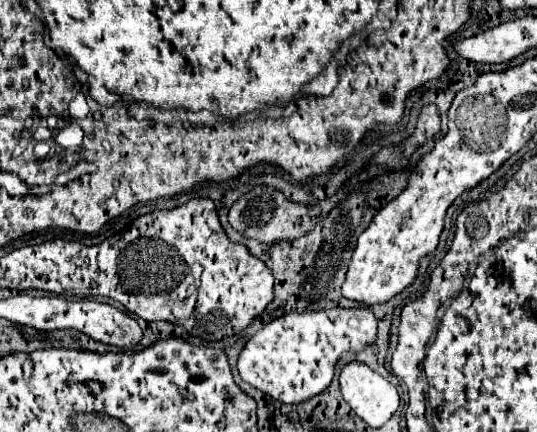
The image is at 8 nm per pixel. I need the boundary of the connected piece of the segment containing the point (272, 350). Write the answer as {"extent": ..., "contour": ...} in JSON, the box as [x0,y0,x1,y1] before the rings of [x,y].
{"extent":[237,307,377,405],"contour":[[[357,307],[357,309],[323,309],[315,313],[287,313],[283,317],[271,319],[261,331],[257,331],[241,349],[237,359],[237,369],[243,381],[253,385],[255,389],[263,391],[265,395],[293,405],[303,403],[319,393],[323,393],[335,375],[335,365],[345,353],[359,353],[373,345],[377,339],[377,319],[369,307]]]}

